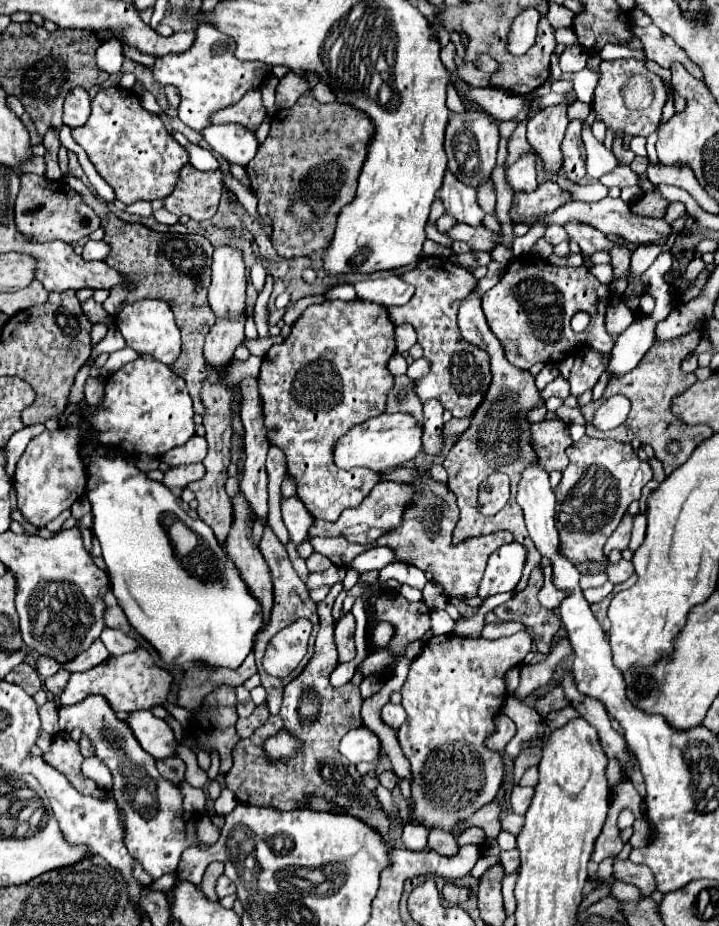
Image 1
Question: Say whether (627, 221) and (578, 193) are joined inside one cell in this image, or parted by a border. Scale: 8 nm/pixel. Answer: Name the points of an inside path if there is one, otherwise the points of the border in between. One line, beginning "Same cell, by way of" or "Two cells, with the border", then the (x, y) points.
Two cells, with the border (572, 201), (596, 203), (597, 201), (601, 201), (601, 199), (605, 199), (605, 197), (608, 197)

